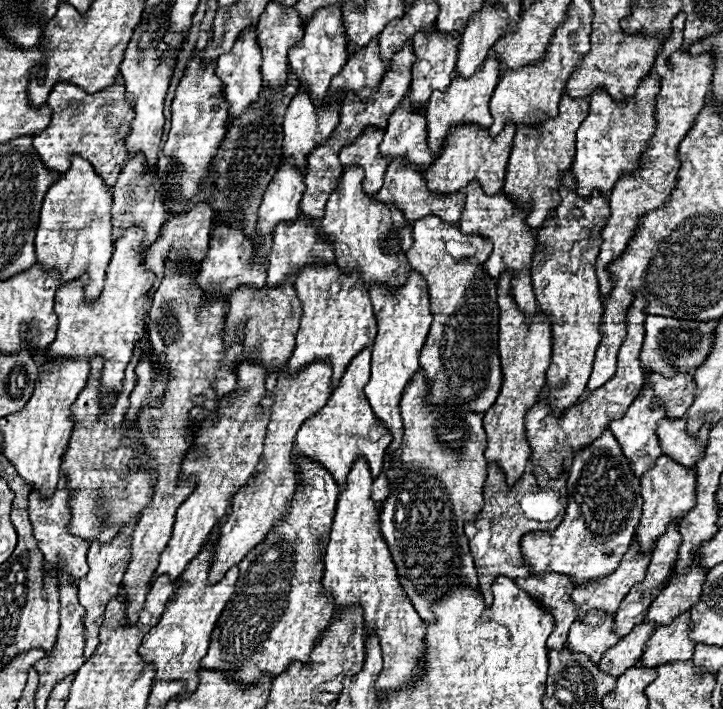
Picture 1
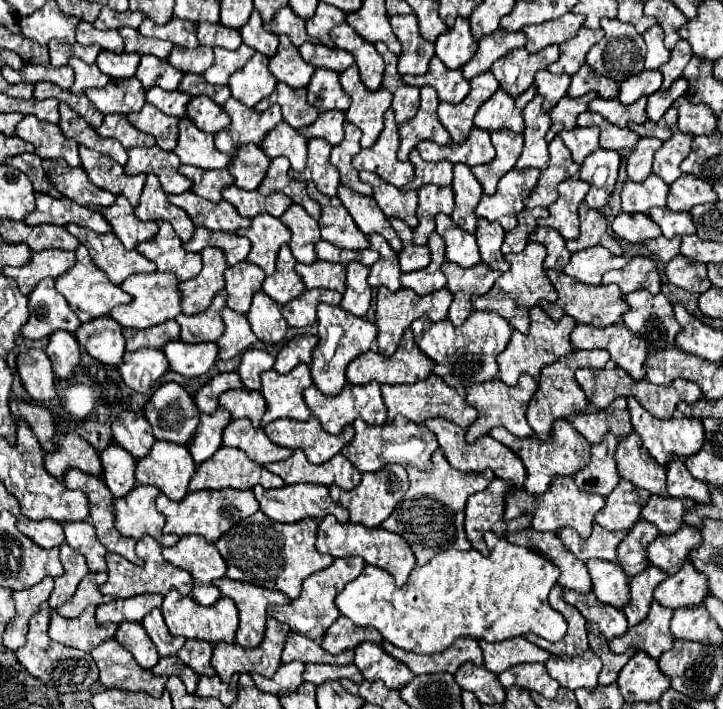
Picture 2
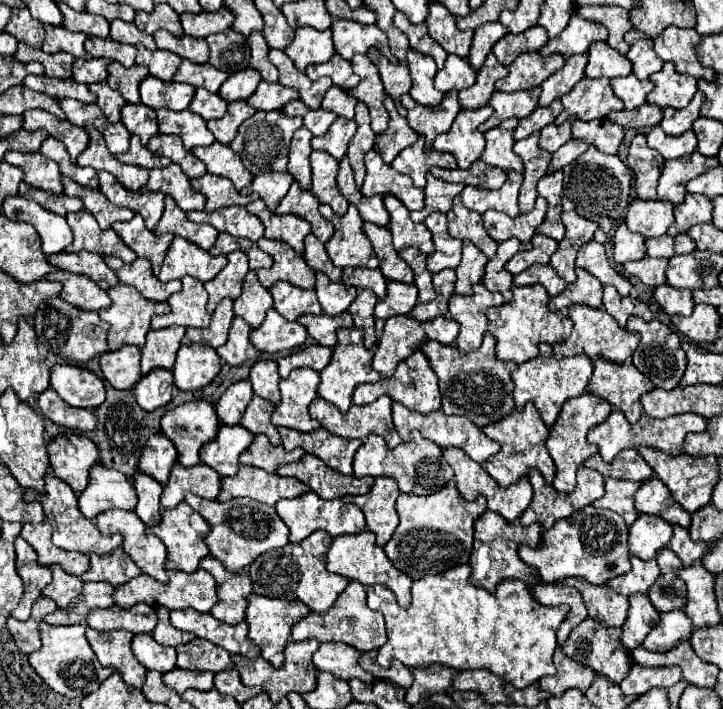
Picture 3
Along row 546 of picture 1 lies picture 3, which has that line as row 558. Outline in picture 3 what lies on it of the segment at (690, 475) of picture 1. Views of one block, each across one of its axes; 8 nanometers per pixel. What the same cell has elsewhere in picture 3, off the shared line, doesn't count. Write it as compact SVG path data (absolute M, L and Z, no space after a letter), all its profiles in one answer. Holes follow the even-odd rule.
M638 514L636 522L630 526L628 532L630 554L642 560L650 560L656 556L660 548L668 546L670 538L672 538L672 524L660 520L658 516Z

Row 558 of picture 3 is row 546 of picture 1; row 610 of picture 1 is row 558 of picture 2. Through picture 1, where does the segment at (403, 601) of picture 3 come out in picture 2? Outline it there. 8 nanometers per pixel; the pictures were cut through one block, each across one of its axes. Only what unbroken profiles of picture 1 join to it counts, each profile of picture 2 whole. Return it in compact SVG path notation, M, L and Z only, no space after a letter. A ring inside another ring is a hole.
M326 516L318 526L316 536L316 548L322 554L330 554L332 558L348 558L348 556L360 556L366 564L374 564L390 572L396 580L396 586L404 586L408 580L408 574L416 566L414 552L410 544L402 536L396 536L394 532L388 532L384 528L364 528L364 524L340 524L334 516Z

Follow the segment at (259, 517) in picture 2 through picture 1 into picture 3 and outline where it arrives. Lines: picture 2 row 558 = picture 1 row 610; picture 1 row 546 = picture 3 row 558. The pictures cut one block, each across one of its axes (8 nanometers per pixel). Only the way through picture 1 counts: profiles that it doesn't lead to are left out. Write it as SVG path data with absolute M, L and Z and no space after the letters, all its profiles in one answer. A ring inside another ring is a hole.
M318 530L298 544L286 544L284 548L276 548L272 552L264 552L250 566L248 574L252 578L252 592L268 598L286 598L300 600L314 612L326 612L338 598L338 594L348 586L348 578L340 574L330 574L326 570L326 552L332 544L332 536L328 532Z

